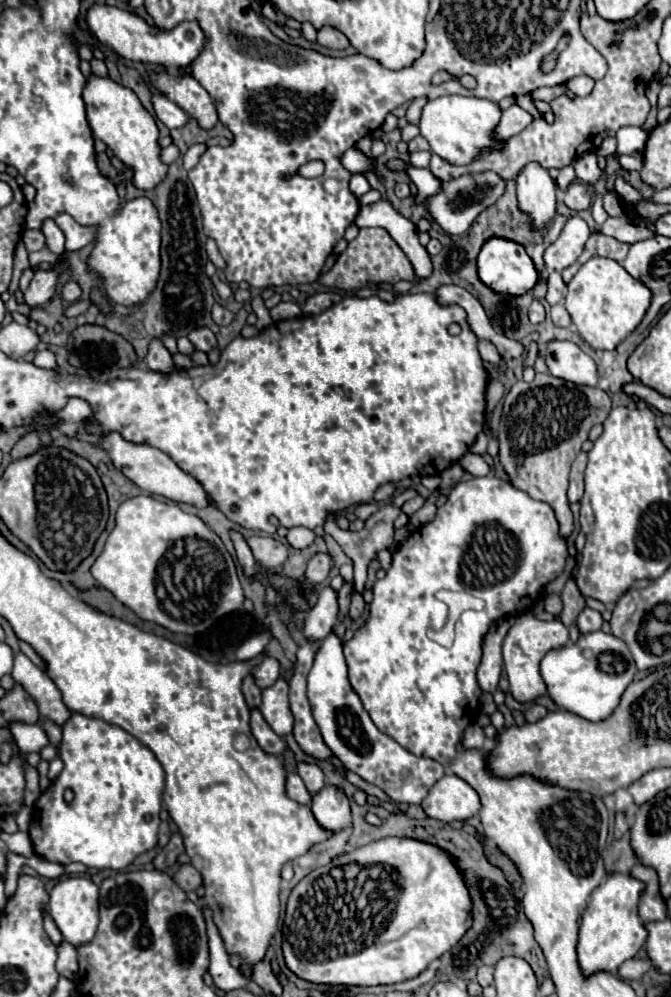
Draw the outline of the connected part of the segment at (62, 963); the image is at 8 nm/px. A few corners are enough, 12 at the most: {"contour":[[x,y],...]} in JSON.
{"contour":[[62,940],[58,950],[60,976],[72,980],[78,968],[74,946]]}

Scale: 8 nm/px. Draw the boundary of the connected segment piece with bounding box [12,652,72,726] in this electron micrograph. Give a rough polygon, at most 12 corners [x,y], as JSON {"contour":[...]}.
{"contour":[[22,652],[12,678],[34,698],[44,720],[70,720],[56,684]]}

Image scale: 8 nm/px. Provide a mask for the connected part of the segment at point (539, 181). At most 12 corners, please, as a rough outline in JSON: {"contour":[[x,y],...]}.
{"contour":[[528,162],[518,178],[518,204],[536,226],[556,214],[548,170]]}

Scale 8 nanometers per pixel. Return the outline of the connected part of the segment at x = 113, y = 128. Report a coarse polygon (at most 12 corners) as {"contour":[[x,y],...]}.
{"contour":[[90,74],[94,136],[154,188],[166,176],[156,122],[130,88]]}

